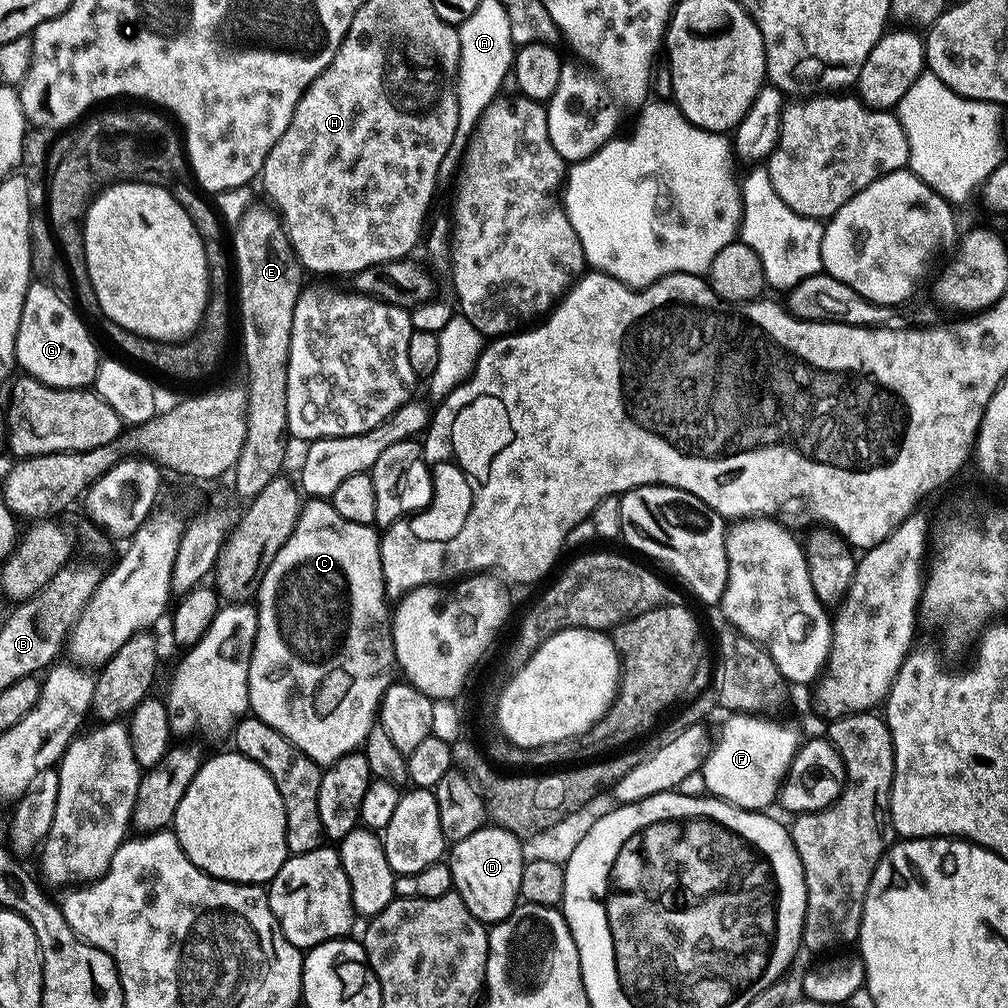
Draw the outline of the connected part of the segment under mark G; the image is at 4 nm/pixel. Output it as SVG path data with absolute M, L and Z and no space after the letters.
M33 282L28 285L28 293L24 299L22 318L16 335L16 362L33 380L40 380L52 388L83 388L87 389L95 381L96 371L100 368L102 353L96 349L92 336L86 325L80 321L81 313L71 308L59 291L49 285Z

